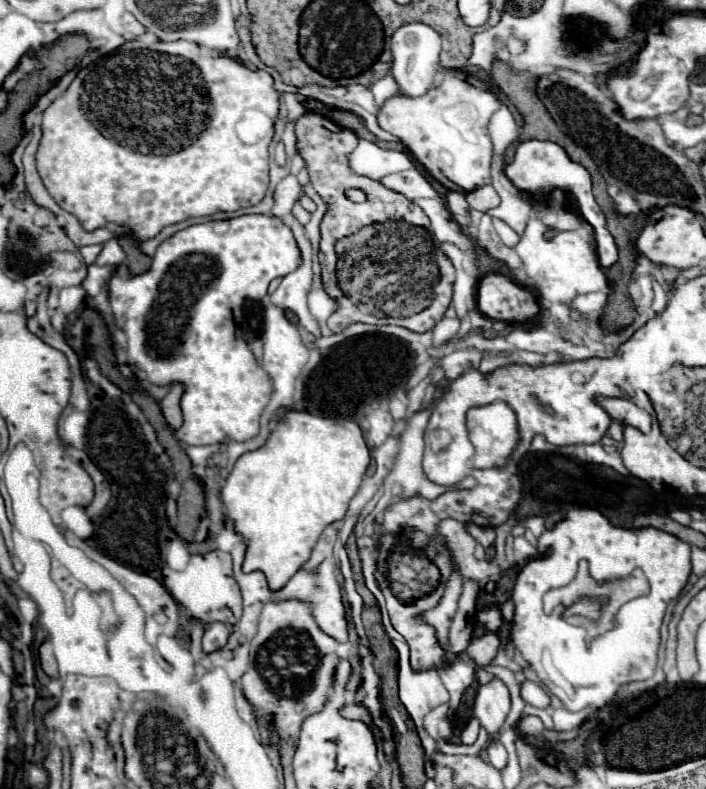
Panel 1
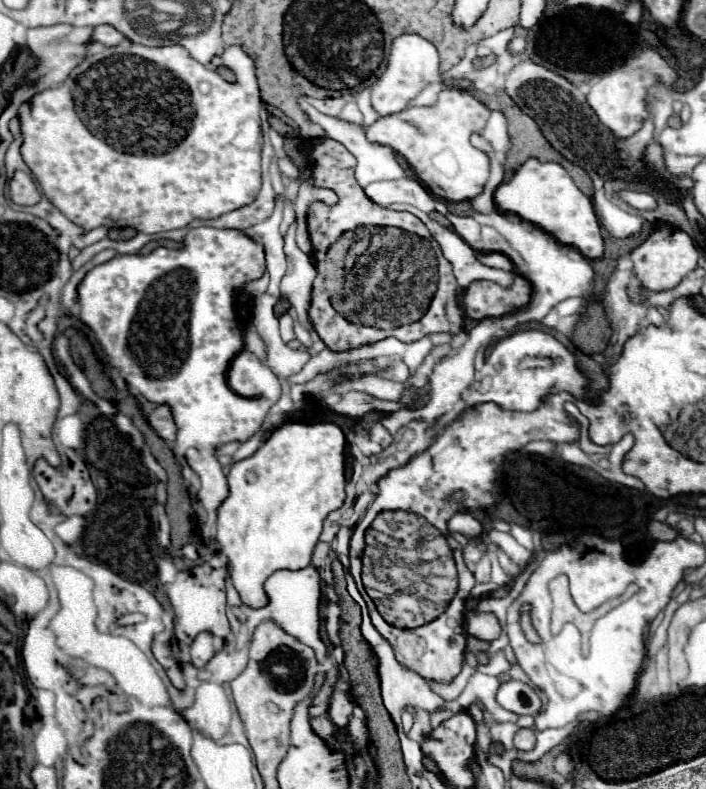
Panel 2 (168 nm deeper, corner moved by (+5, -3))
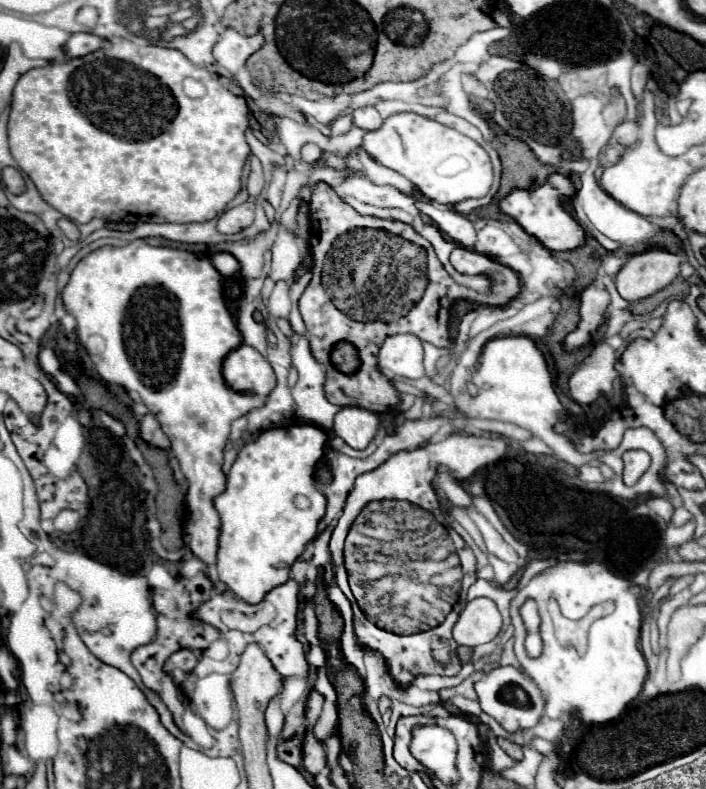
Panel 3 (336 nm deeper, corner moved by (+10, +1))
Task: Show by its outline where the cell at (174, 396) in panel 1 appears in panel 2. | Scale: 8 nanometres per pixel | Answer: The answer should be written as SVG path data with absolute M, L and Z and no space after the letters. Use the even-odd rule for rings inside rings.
M159 405L147 419L149 419L151 427L157 431L157 435L161 439L165 439L167 443L173 443L175 441L177 427L175 427L175 421L173 421L171 409L167 405Z

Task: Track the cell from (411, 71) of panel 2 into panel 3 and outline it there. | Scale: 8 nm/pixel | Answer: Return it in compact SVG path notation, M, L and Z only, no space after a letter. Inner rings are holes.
M372 105L354 109L354 111L352 111L352 121L354 121L358 127L366 129L366 131L378 129L378 127L382 125L382 117L380 117L380 113L376 111L376 107L372 107Z

